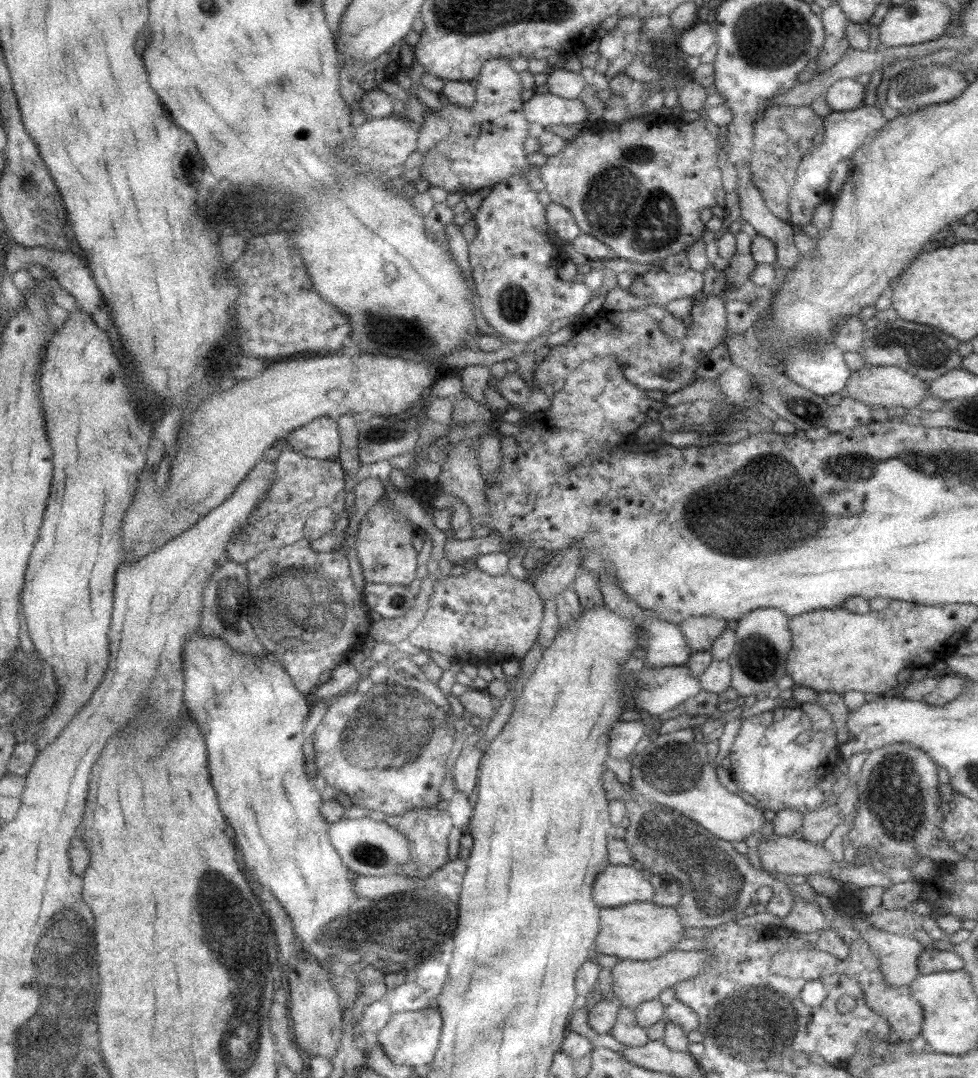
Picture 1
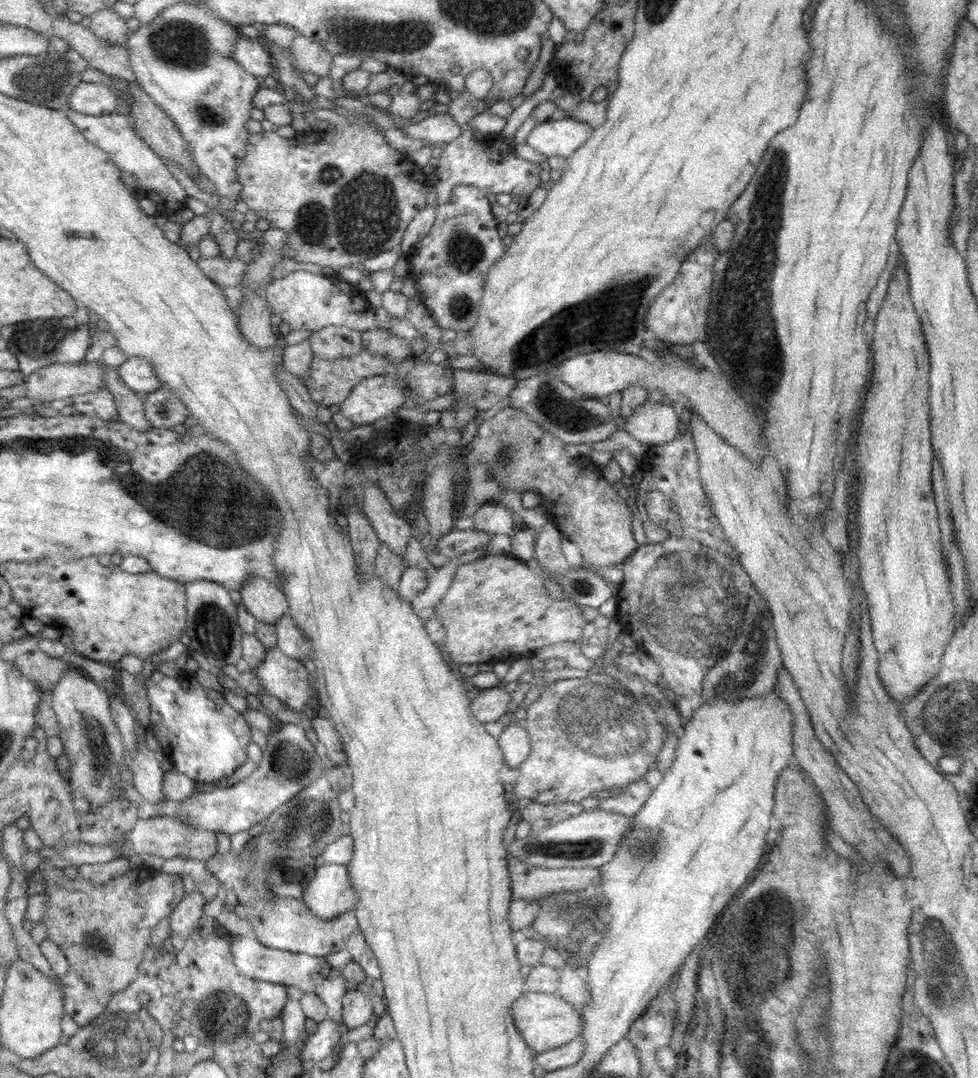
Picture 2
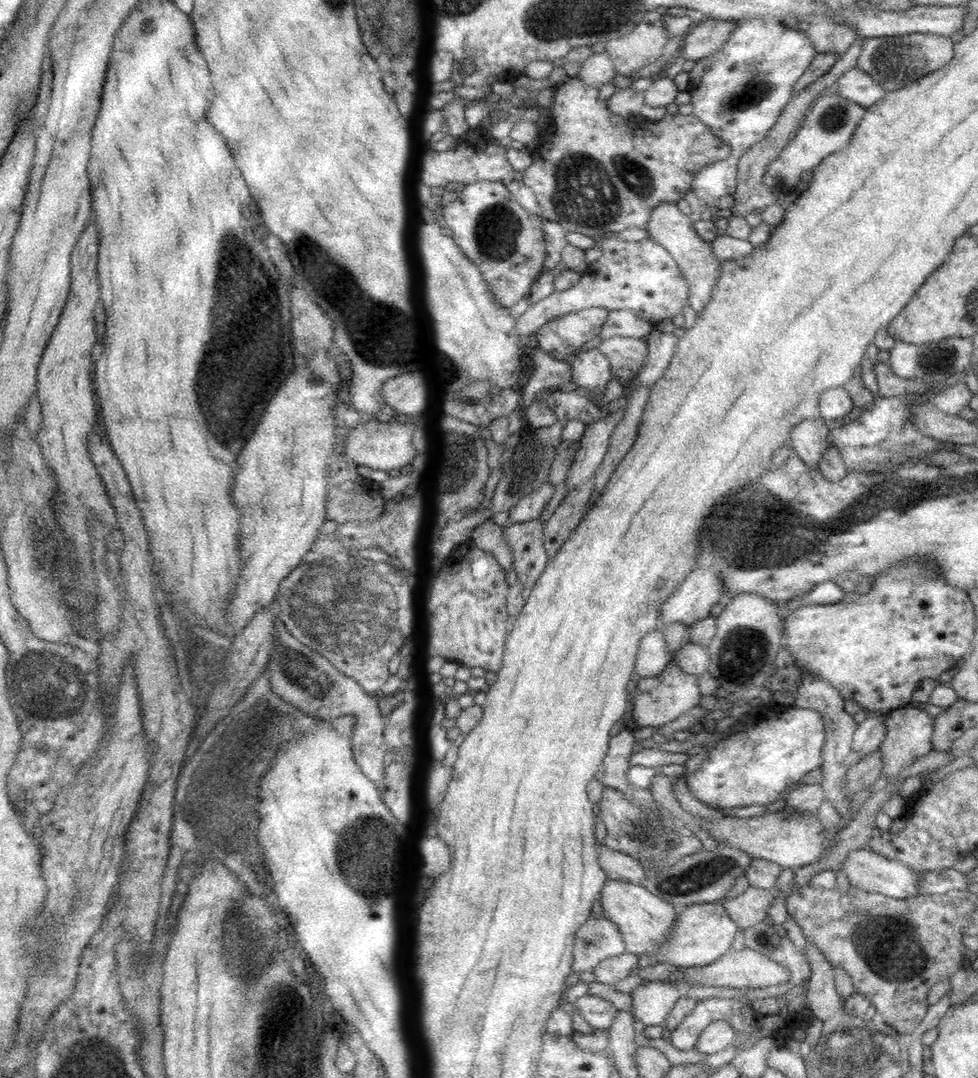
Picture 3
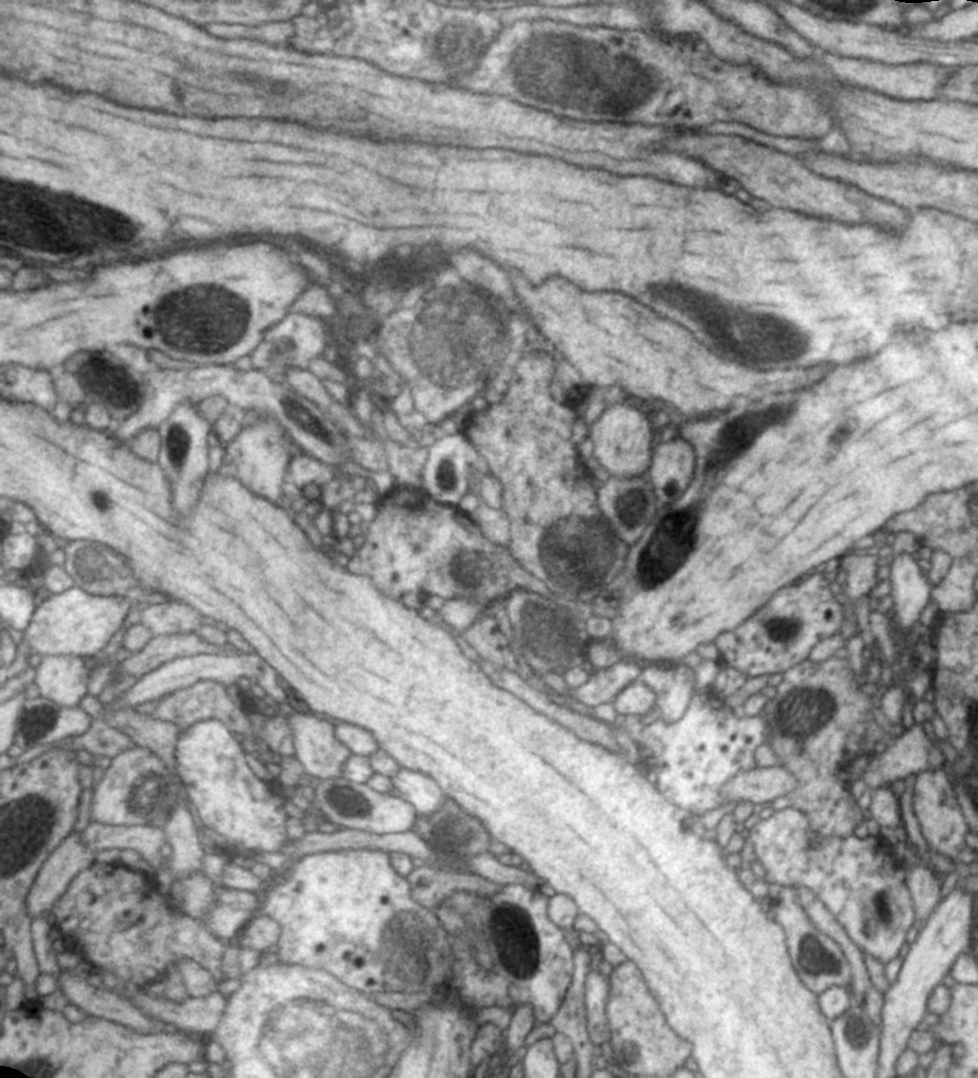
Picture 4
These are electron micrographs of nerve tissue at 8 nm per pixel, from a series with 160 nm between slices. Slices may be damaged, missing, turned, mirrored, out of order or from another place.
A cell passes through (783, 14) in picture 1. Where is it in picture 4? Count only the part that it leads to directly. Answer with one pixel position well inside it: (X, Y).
(862, 886)

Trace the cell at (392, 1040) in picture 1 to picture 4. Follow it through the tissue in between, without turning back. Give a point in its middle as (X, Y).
(14, 383)

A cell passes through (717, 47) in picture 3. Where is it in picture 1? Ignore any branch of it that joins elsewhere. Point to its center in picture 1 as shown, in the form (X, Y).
(693, 42)

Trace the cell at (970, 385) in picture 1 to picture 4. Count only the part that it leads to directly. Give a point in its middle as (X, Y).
(540, 1064)

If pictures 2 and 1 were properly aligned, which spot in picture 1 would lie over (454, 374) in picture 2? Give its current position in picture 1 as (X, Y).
(521, 372)

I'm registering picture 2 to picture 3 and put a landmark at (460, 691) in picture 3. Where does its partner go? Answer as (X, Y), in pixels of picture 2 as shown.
(498, 684)

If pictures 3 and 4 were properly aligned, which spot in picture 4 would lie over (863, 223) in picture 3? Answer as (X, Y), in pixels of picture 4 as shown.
(714, 962)

